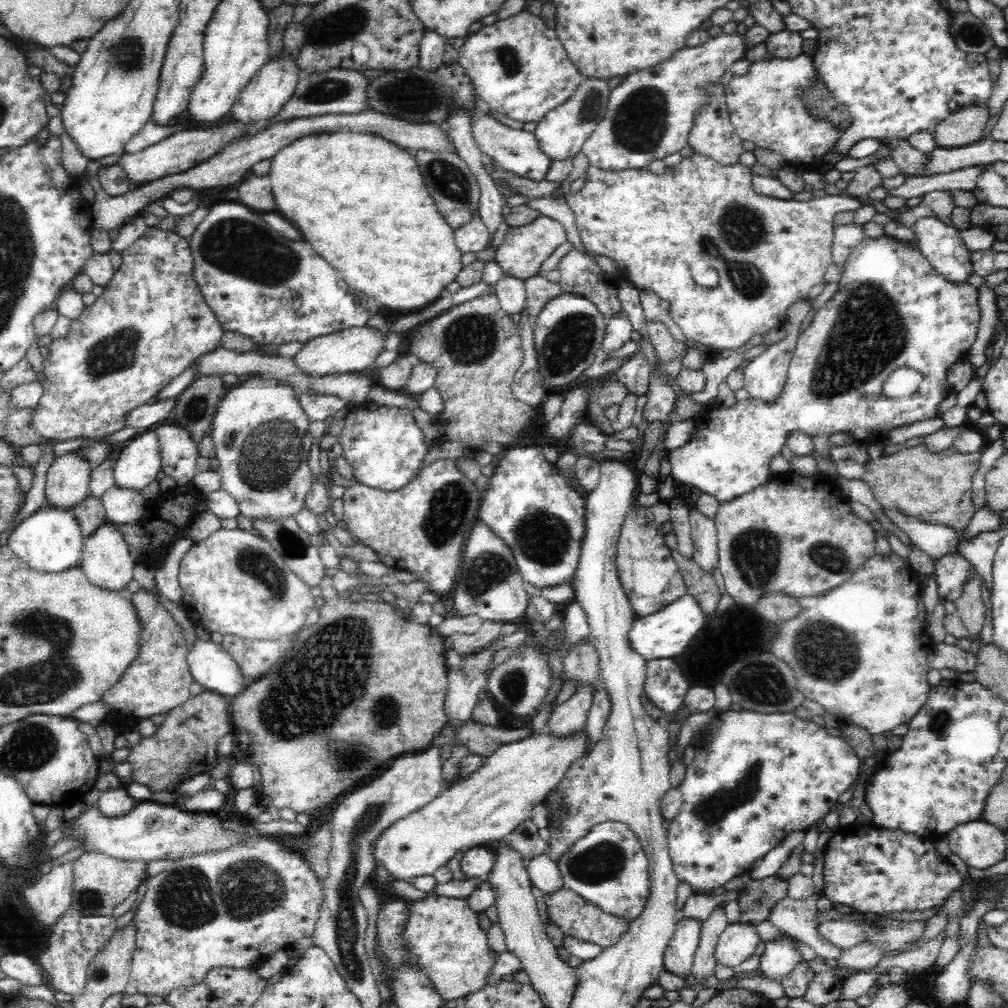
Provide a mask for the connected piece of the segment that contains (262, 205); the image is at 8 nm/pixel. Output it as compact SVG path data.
M249 174L238 188L238 202L242 202L251 210L274 210L274 198L270 186L269 176L259 178Z

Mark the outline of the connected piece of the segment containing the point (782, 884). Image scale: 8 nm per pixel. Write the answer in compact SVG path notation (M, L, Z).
M770 876L762 880L749 879L736 899L742 924L759 924L769 919L776 904L787 897L788 884L783 878Z

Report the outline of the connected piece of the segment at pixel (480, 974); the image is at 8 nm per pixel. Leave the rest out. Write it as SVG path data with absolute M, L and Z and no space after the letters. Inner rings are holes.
M428 894L422 900L409 902L409 909L410 914L408 914L407 923L403 929L403 935L407 940L406 948L410 949L414 964L418 965L418 968L435 985L435 990L440 997L445 1002L456 1001L458 998L470 996L470 994L486 988L487 976L491 968L494 968L498 954L489 947L488 932L480 927L481 915L470 909L467 900Z

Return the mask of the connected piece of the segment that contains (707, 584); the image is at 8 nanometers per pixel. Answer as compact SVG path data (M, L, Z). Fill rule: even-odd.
M677 550L672 551L672 556L679 565L687 593L696 599L704 616L710 617L721 597L713 576L708 575L693 558L686 559Z

